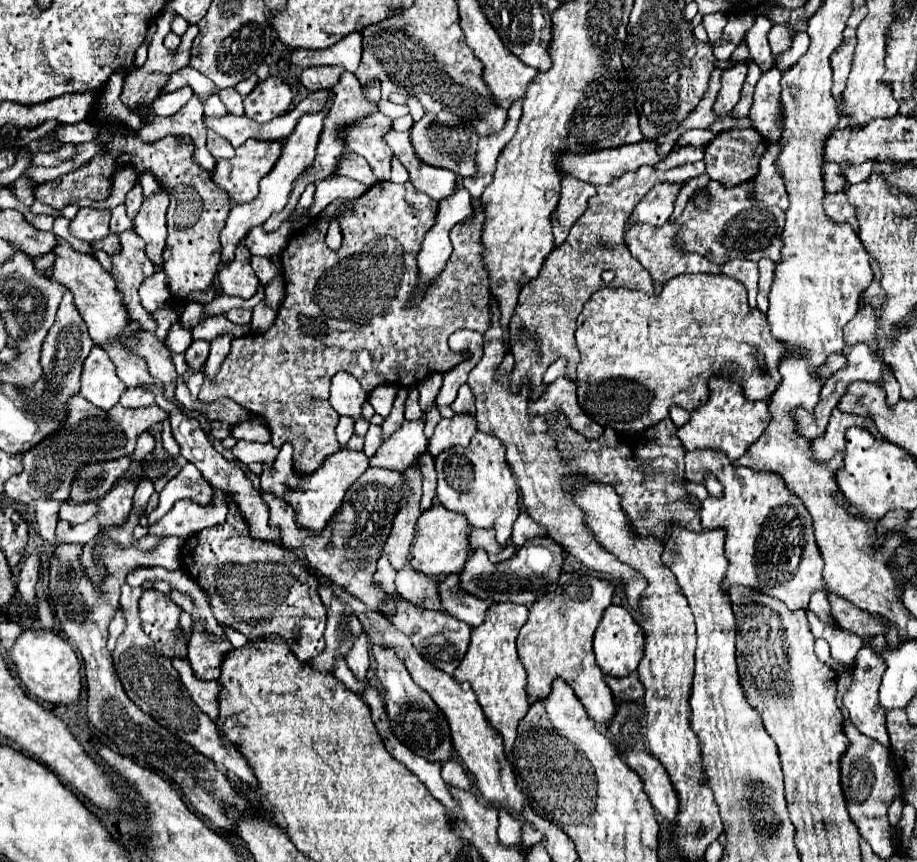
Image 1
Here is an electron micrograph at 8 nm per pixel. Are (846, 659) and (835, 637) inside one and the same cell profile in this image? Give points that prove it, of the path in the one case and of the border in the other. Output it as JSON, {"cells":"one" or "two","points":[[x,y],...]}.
{"cells":"one","points":[[840,648]]}

